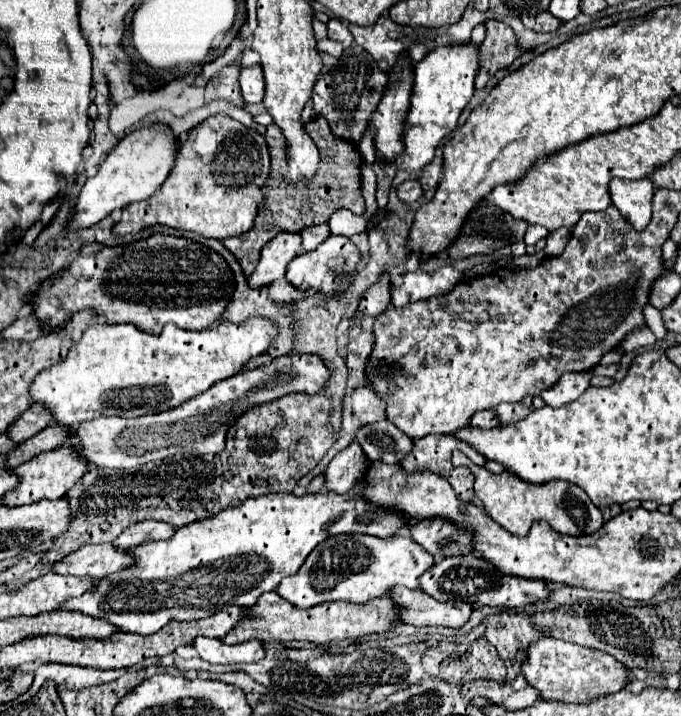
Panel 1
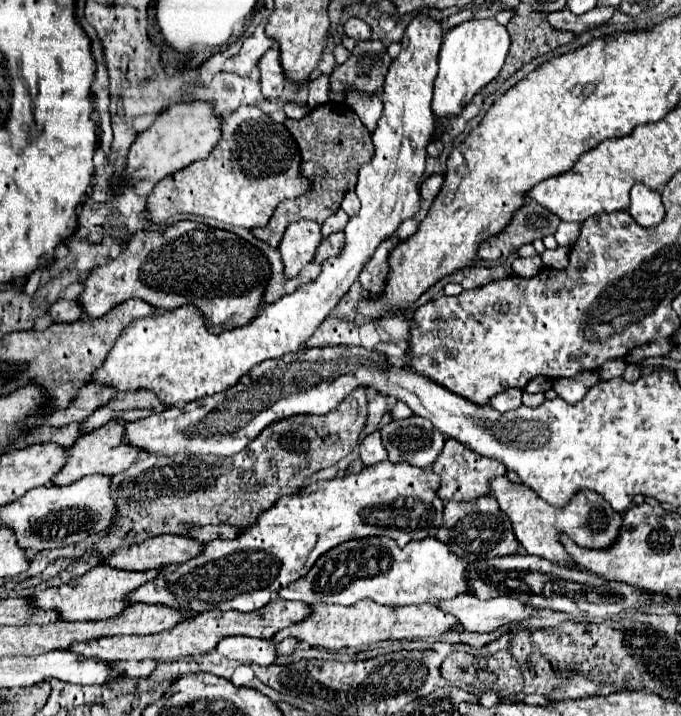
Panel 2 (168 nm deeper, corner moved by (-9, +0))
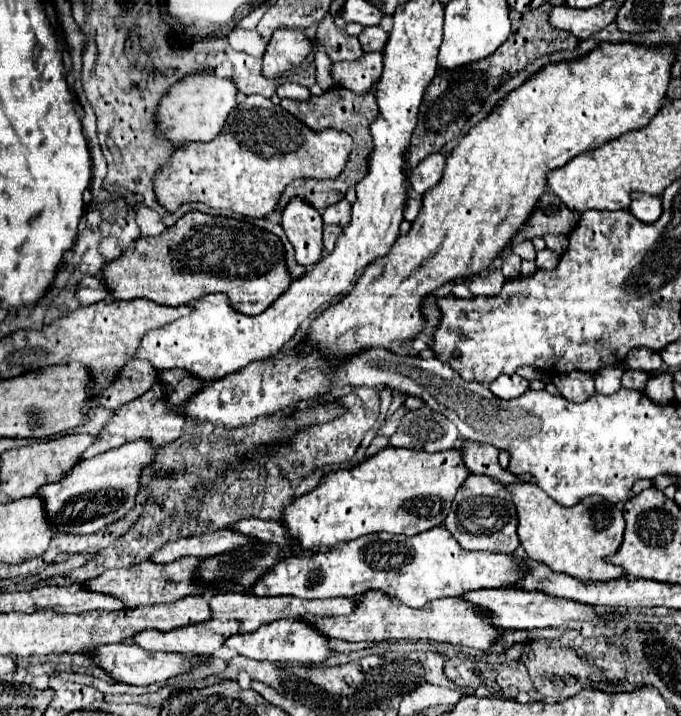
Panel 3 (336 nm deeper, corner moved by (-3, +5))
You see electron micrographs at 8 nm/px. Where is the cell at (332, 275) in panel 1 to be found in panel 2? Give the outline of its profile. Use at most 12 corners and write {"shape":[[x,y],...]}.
{"shape":[[343,232],[323,238],[315,260],[323,264],[343,248]]}

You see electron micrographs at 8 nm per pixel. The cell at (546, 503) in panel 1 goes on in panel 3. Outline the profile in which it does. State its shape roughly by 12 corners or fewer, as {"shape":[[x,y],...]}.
{"shape":[[509,483],[529,559],[585,581],[623,575],[605,557],[625,519],[599,495],[561,507]]}

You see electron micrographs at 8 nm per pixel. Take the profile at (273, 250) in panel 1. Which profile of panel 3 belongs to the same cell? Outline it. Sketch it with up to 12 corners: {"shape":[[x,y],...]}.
{"shape":[[303,199],[281,213],[295,261],[323,255],[321,213]]}

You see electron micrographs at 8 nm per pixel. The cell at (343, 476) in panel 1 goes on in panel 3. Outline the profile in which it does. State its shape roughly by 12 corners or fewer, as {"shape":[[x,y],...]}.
{"shape":[[399,407],[379,427],[377,435],[389,437],[407,409]]}

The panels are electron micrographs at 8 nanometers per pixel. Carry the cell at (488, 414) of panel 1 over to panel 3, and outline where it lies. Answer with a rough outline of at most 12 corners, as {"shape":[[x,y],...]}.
{"shape":[[501,375],[489,385],[499,399],[523,395],[529,381]]}

